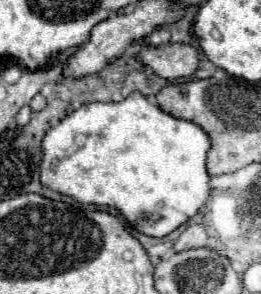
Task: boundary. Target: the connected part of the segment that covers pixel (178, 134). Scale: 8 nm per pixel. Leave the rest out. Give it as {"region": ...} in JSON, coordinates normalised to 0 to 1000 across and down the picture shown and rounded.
{"region":[[[510,313],[464,347],[356,347],[310,361],[172,456],[157,510],[149,592],[172,639],[272,667],[310,694],[448,707],[502,776],[563,803],[640,803],[747,735],[801,667],[801,592],[785,571],[801,469],[755,422],[632,388],[540,313]]]}

